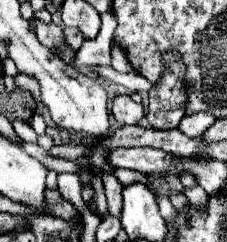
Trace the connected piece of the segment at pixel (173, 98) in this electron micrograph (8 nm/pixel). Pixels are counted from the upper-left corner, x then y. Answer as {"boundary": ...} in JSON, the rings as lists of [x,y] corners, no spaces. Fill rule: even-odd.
{"boundary":[[[177,53],[165,55],[165,63],[169,63],[171,69],[165,73],[165,77],[161,77],[161,83],[153,85],[149,91],[147,121],[153,129],[175,129],[185,115],[185,65],[181,59],[177,59]]]}

